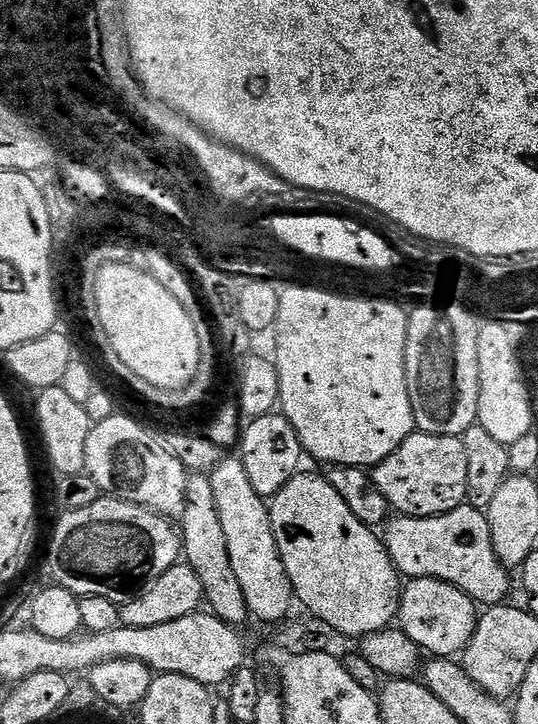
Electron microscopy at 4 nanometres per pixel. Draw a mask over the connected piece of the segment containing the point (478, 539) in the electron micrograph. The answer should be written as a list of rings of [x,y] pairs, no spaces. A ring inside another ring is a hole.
[[[467,502],[441,516],[397,515],[389,519],[382,539],[401,577],[441,580],[462,590],[480,606],[502,604],[509,599],[511,575],[494,554],[487,515]]]

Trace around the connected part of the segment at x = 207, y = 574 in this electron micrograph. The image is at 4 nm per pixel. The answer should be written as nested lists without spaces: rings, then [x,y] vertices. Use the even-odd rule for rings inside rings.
[[[189,475],[184,511],[178,517],[178,524],[182,529],[182,556],[192,567],[194,574],[198,574],[198,582],[202,582],[204,604],[210,609],[212,615],[230,625],[241,626],[240,624],[246,623],[250,620],[250,613],[246,606],[246,598],[242,594],[242,585],[234,574],[234,566],[230,566],[230,550],[226,550],[226,534],[222,534],[222,518],[218,518],[214,486],[210,486],[207,475]]]

